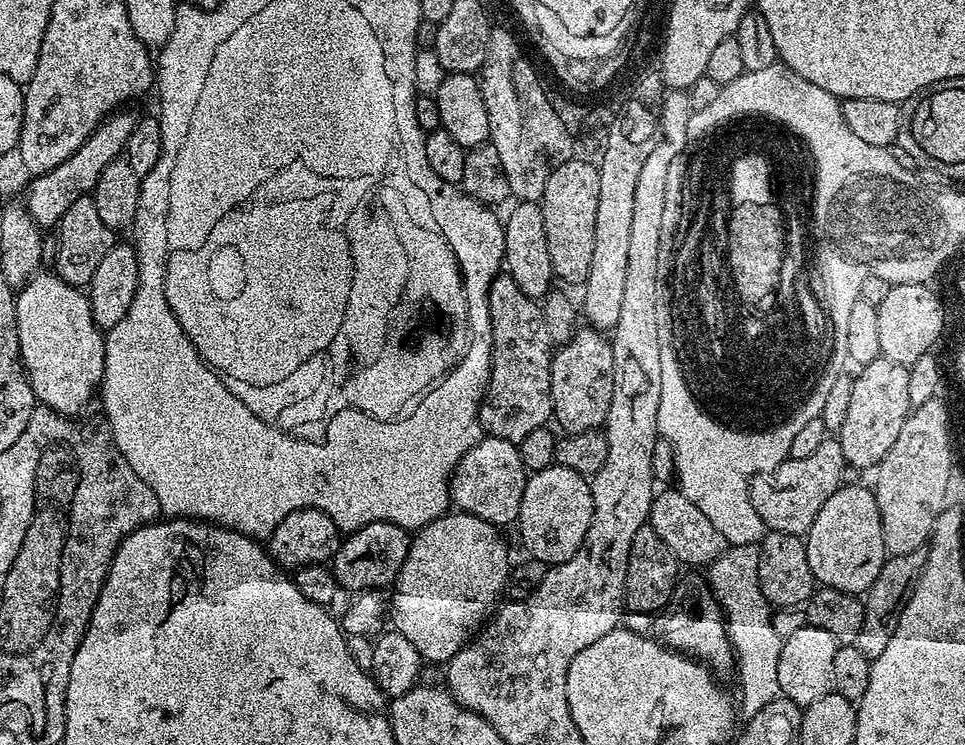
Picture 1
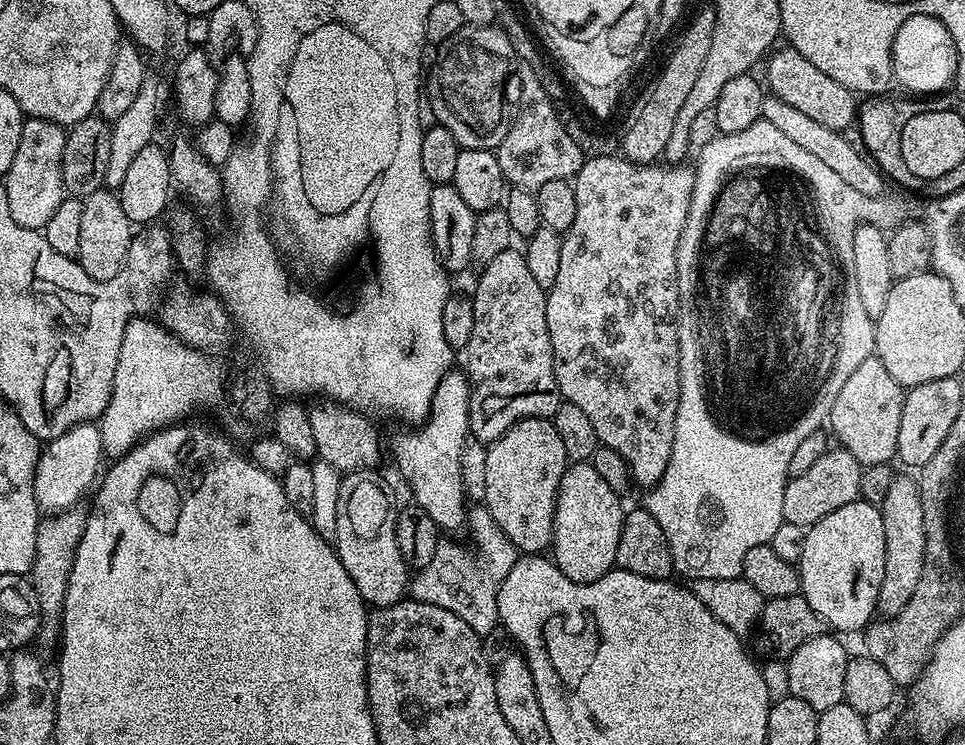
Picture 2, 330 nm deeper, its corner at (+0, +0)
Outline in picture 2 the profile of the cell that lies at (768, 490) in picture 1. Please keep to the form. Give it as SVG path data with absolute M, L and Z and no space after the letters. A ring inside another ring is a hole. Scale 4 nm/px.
M842 447L829 448L810 470L803 474L791 477L782 494L782 514L784 523L802 526L806 530L817 524L826 514L834 514L850 502L854 502L860 494L860 483L862 482L862 465L854 454L850 454Z

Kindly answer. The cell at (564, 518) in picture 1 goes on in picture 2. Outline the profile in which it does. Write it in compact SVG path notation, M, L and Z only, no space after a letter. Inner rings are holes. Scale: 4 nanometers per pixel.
M590 462L569 463L556 495L550 556L558 566L558 570L562 570L562 574L566 574L566 578L570 578L570 582L579 584L594 582L616 567L618 538L622 534L626 511L625 505L620 505L620 500L621 497L606 484L605 479L598 474Z

